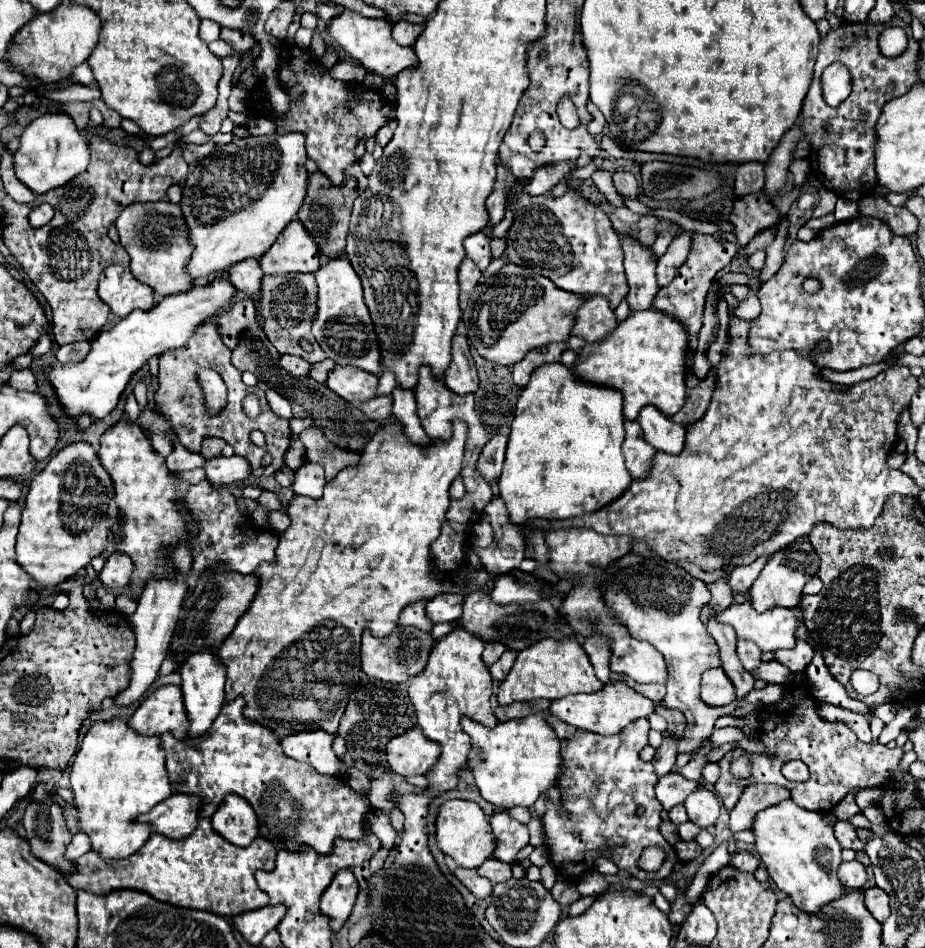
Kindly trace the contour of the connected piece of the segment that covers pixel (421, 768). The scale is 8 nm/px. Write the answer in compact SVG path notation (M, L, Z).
M412 728L386 744L386 756L392 772L408 778L426 774L440 756L440 744L428 740L420 728Z

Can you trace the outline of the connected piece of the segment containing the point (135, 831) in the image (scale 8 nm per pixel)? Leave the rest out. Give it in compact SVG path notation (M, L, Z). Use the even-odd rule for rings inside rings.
M114 718L108 722L94 722L82 738L80 750L74 758L70 772L74 802L80 810L80 830L86 832L92 840L92 850L98 850L102 858L128 858L136 850L144 846L148 836L152 834L150 824L136 822L138 814L150 812L152 806L162 802L172 794L172 784L166 772L166 756L162 748L160 736L142 736L128 726L122 718Z

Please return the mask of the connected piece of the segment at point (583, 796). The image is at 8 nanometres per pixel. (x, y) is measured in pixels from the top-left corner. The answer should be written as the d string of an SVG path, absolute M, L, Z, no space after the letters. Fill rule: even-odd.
M548 716L546 722L556 732L562 742L562 768L554 788L560 790L562 806L570 812L570 818L562 818L554 806L550 806L550 798L546 798L546 814L544 814L544 844L550 850L550 860L558 868L558 874L570 880L578 880L584 872L594 868L594 860L600 854L606 854L620 870L630 872L638 880L664 880L672 874L674 866L680 864L676 858L676 850L662 838L662 804L654 796L656 776L652 772L652 764L642 762L638 752L648 746L648 730L650 724L646 718L638 718L630 722L622 732L612 736L598 736L588 730L578 730L570 724ZM644 808L642 816L636 816L636 810ZM618 834L626 842L622 846L608 846L608 840ZM658 844L666 852L666 860L658 872L644 872L638 868L638 858L644 848Z

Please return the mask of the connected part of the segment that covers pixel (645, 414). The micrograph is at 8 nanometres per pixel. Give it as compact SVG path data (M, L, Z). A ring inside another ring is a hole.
M644 406L638 414L638 422L644 430L644 440L656 450L678 454L684 448L684 426L670 422L656 406Z

